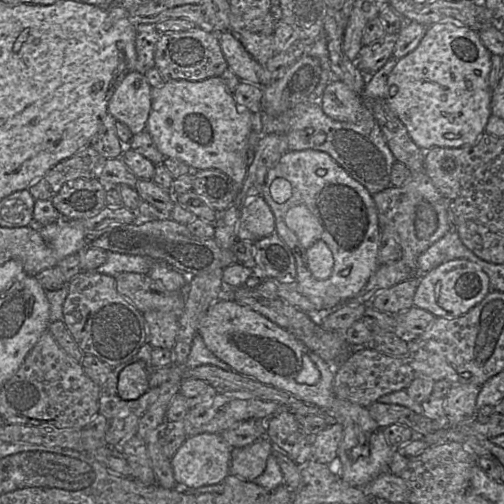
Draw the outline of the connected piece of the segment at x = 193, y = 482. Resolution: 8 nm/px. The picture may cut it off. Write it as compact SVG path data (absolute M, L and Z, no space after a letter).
M218 433L188 437L171 459L176 482L189 487L221 483L230 474L231 451Z

